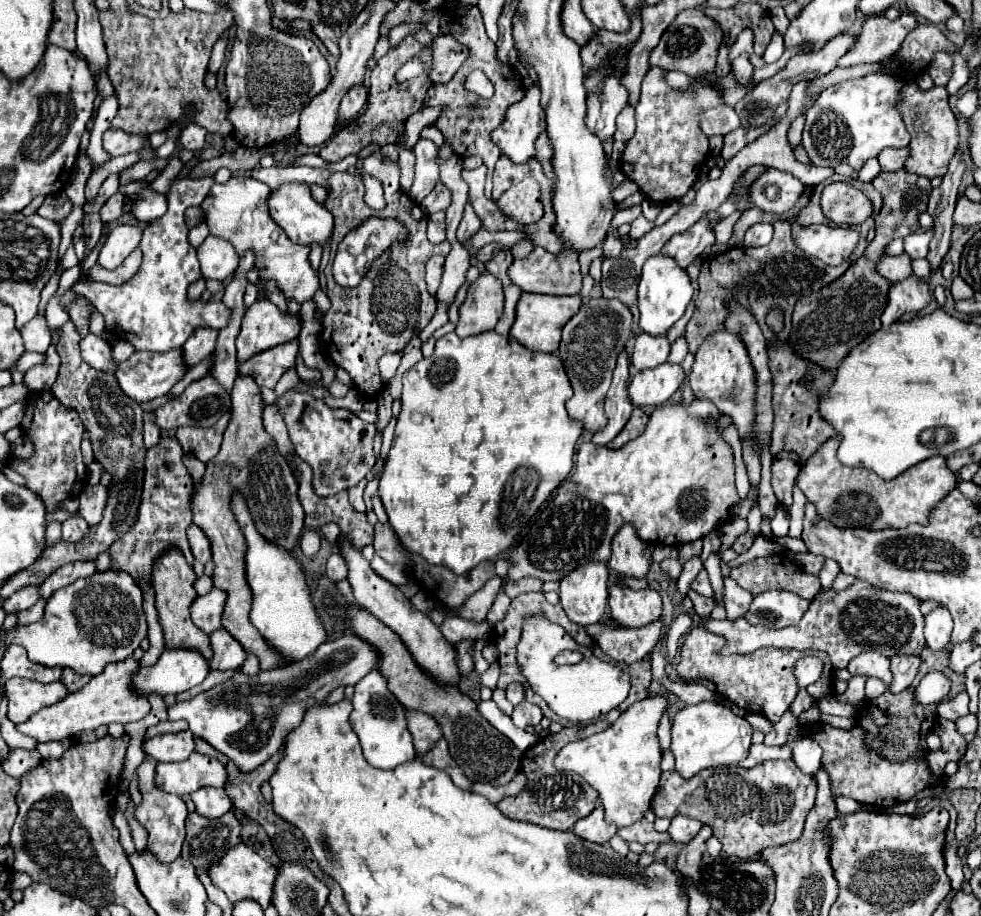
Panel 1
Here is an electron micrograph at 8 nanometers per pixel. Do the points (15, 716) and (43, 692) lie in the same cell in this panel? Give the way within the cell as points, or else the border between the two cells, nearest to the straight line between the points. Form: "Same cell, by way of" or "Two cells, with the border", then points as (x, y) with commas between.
Same cell, by way of (29, 702)

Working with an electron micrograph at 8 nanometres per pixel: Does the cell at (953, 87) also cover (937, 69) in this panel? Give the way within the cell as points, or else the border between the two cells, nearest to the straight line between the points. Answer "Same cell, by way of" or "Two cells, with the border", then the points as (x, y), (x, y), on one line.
Two cells, with the border (946, 87), (952, 76), (952, 66), (954, 64), (952, 54)

